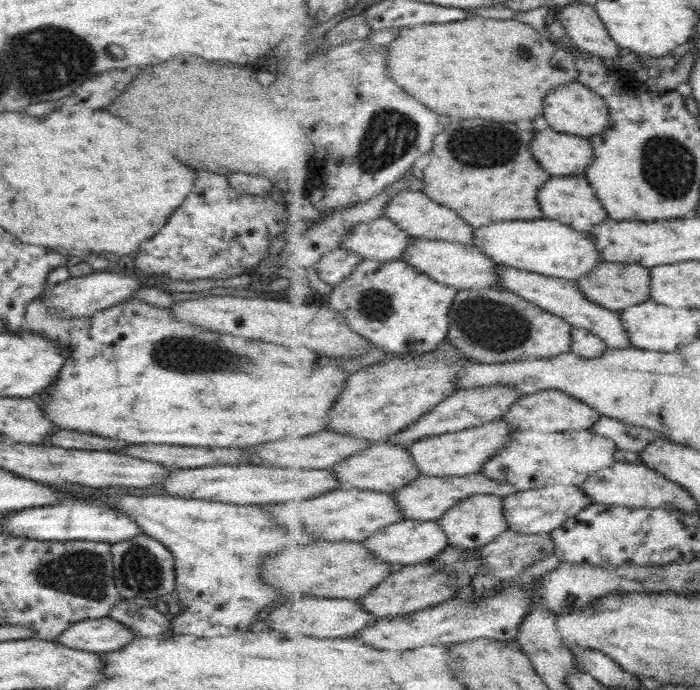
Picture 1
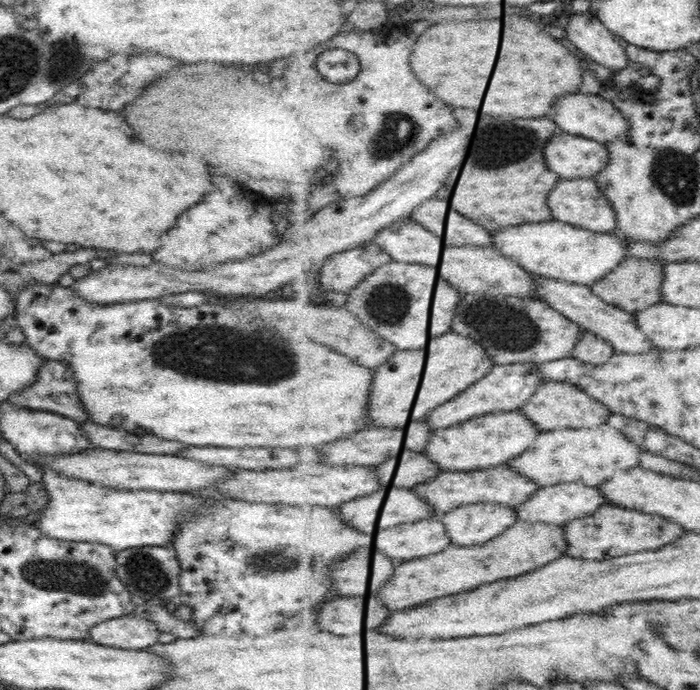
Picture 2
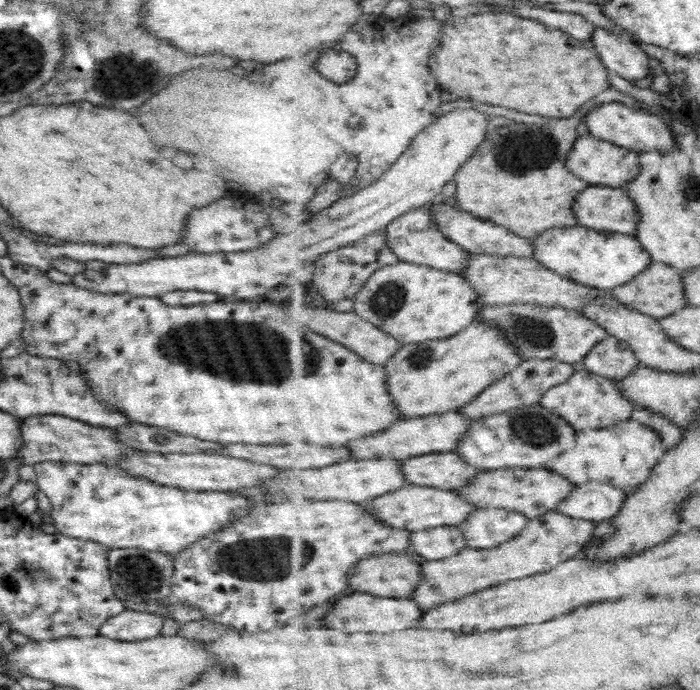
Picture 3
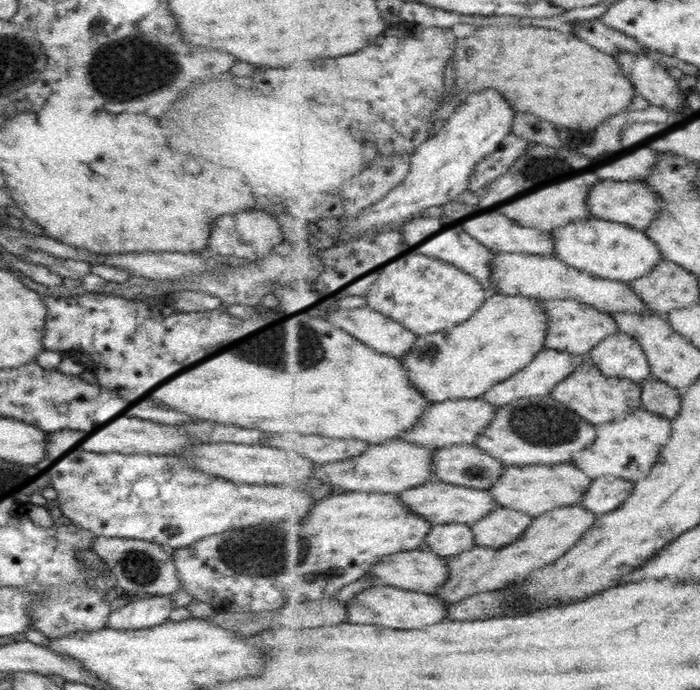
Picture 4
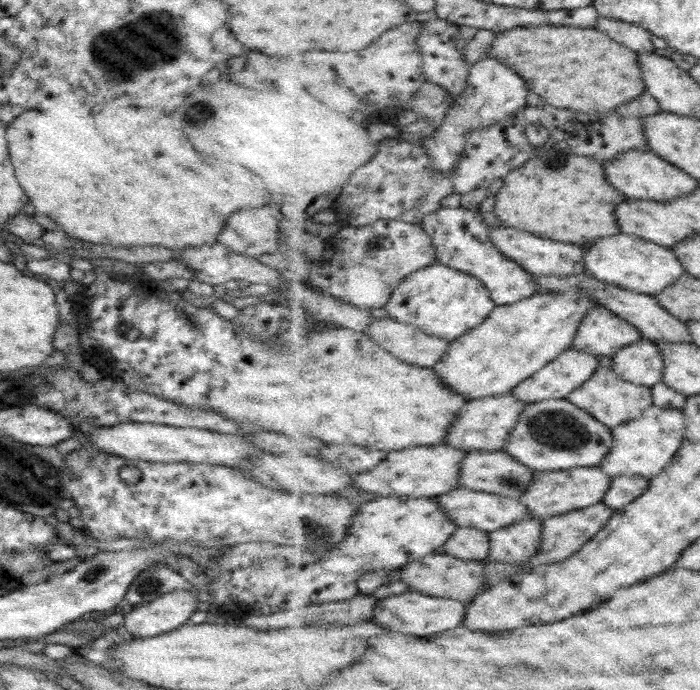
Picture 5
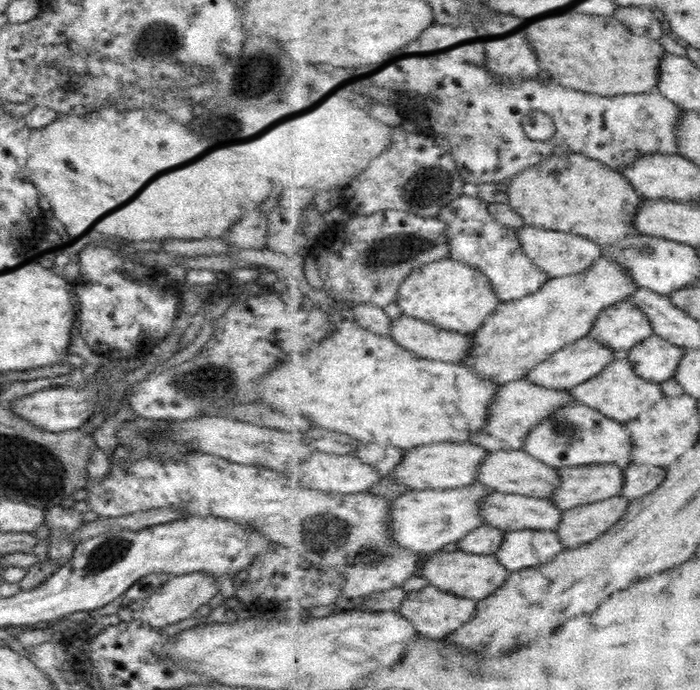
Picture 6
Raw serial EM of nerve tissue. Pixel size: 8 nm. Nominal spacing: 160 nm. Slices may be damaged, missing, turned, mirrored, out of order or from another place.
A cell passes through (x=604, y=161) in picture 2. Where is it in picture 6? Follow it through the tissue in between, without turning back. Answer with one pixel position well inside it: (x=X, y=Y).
(x=657, y=177)

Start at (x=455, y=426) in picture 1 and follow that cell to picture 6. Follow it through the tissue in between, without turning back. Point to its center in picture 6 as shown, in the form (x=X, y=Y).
(x=587, y=359)

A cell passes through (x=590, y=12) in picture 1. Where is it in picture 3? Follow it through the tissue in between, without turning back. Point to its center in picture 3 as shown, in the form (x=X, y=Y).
(x=627, y=60)

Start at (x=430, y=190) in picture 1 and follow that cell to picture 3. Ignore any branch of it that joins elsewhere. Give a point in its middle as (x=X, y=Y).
(x=520, y=178)

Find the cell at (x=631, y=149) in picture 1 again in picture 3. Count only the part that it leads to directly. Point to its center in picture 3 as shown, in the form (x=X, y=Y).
(x=679, y=195)

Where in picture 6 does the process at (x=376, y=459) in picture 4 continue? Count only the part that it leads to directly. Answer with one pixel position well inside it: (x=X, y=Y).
(x=436, y=466)

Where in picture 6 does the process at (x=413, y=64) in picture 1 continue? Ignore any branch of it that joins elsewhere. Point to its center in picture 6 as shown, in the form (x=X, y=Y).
(x=599, y=55)

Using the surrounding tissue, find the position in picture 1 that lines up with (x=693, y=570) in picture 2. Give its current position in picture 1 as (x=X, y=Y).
(x=696, y=571)

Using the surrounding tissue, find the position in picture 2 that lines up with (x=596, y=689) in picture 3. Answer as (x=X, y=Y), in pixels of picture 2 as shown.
(x=593, y=688)

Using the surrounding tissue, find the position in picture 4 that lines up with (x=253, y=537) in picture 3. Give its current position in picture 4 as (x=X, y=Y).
(x=248, y=528)

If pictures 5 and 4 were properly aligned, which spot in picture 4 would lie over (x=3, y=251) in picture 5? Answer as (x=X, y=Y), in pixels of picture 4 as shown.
(x=7, y=258)

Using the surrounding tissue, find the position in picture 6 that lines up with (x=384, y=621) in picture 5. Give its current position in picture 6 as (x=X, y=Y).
(x=383, y=619)

